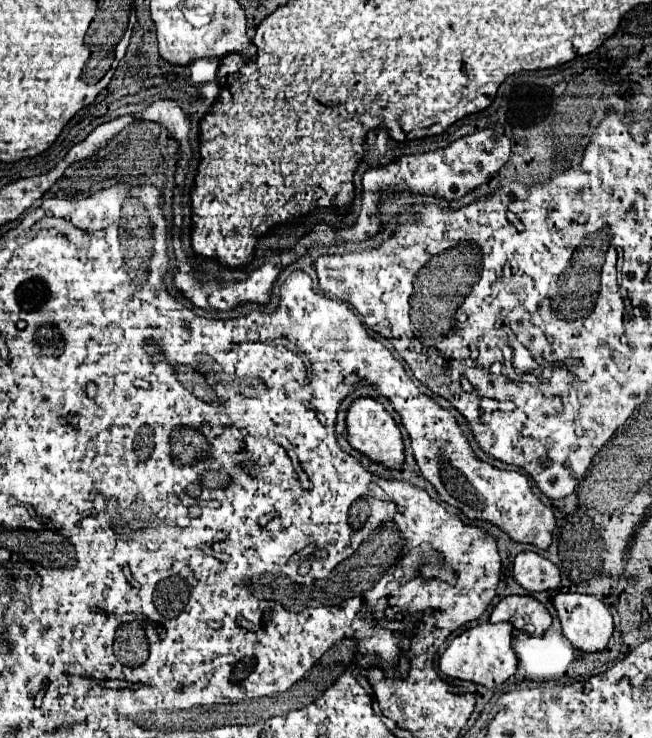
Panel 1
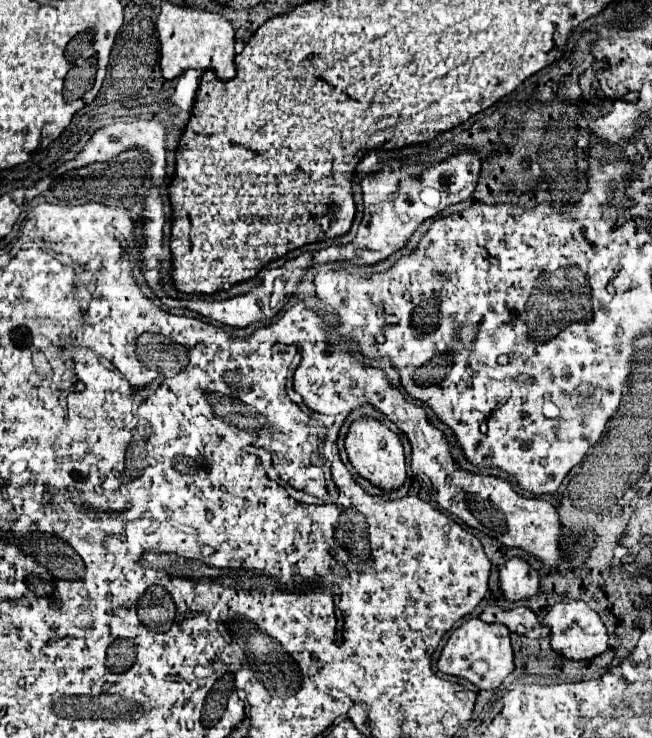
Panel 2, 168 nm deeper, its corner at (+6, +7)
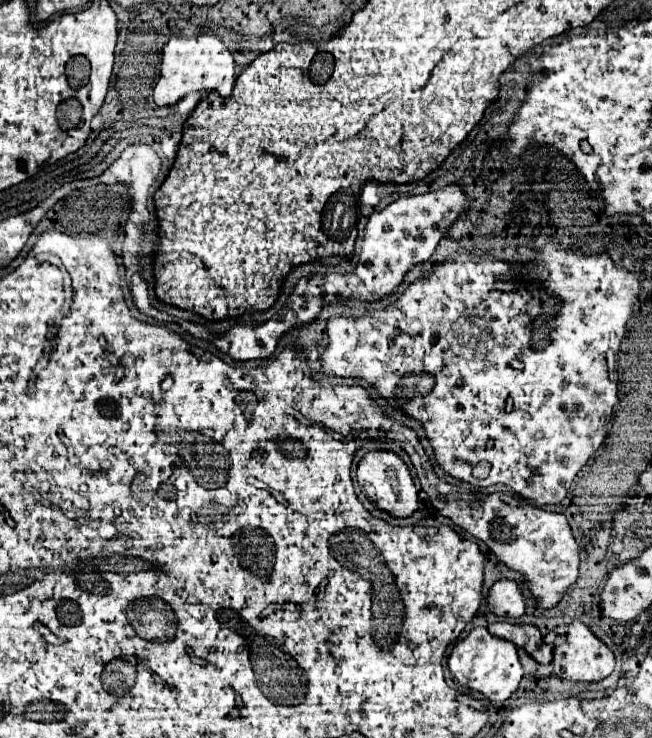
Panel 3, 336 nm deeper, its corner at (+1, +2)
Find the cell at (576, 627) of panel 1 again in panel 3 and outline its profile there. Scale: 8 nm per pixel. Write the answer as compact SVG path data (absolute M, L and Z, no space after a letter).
M573 619L569 625L559 625L545 635L545 643L553 645L553 669L555 675L573 681L601 681L615 667L613 651L581 621Z

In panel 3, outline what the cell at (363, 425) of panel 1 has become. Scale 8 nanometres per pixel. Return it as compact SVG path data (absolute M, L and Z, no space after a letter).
M369 451L369 453L365 453L357 465L357 481L361 485L361 491L367 495L367 499L375 507L391 513L393 517L409 517L417 509L417 489L415 489L415 483L411 479L409 467L393 451Z

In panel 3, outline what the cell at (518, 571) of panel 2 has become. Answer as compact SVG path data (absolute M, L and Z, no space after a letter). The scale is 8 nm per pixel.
M501 579L497 581L487 597L489 609L503 617L521 617L525 613L525 597L517 581Z

